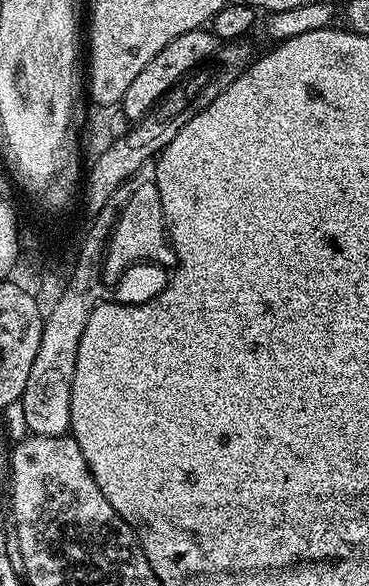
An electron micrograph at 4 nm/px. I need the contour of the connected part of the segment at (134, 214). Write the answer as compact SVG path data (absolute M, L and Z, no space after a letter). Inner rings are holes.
M148 180L138 182L130 202L118 210L112 232L105 244L104 259L101 261L101 279L113 284L122 272L138 261L155 260L168 264L173 261L174 253L167 239L167 228L164 225L164 211L161 206L161 196L156 183Z

